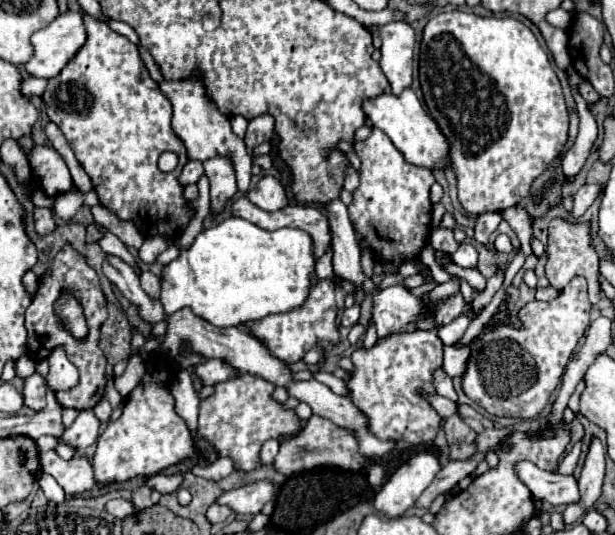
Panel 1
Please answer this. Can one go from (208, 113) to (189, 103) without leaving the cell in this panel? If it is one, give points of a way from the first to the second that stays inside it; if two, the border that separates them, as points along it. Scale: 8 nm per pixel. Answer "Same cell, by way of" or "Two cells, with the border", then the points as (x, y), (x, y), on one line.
Same cell, by way of (199, 110)

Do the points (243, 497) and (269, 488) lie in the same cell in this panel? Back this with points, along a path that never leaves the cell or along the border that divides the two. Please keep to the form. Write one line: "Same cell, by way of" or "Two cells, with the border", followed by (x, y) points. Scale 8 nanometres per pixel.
Same cell, by way of (254, 497)

